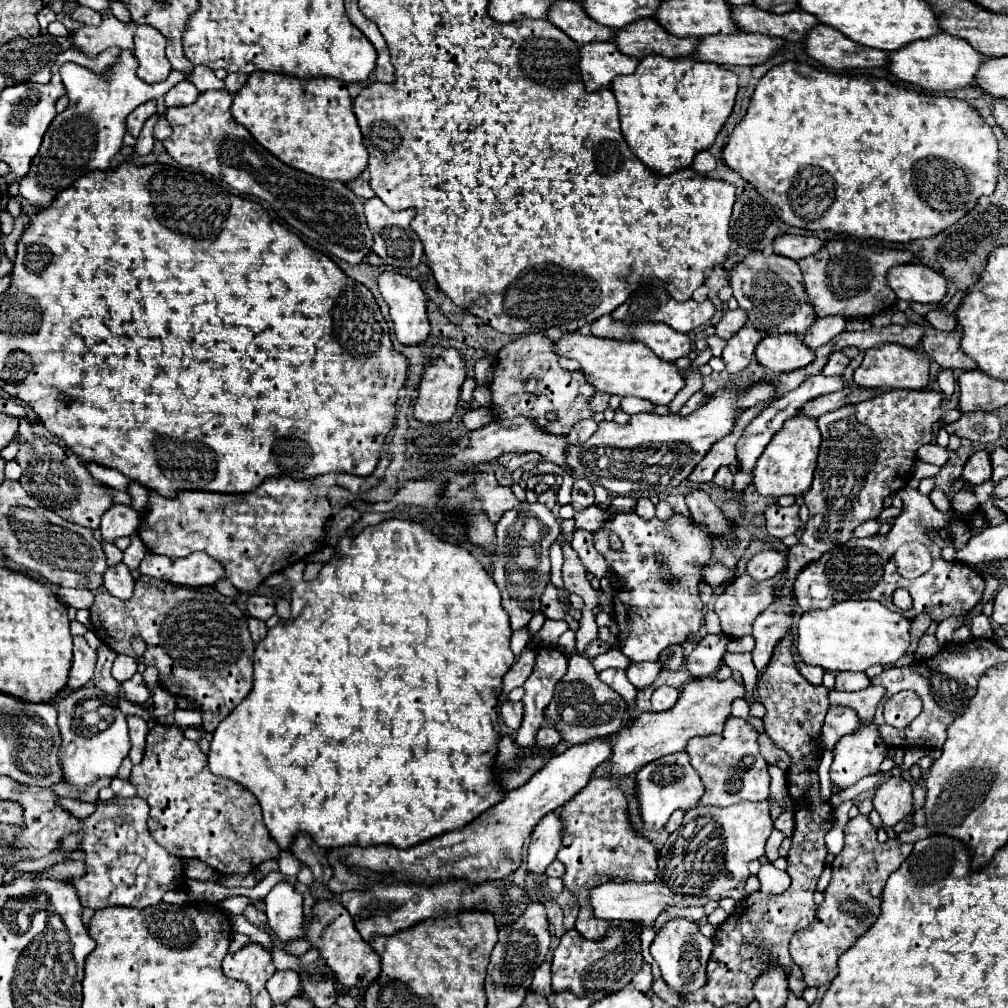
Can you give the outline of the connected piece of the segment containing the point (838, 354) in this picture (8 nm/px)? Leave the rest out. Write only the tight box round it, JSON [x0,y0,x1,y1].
[823,351,849,375]

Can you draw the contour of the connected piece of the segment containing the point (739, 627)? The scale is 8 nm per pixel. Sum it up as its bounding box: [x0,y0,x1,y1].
[715,575,781,639]

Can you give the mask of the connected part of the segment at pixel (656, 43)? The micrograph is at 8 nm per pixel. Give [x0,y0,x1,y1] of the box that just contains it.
[613,19,699,59]

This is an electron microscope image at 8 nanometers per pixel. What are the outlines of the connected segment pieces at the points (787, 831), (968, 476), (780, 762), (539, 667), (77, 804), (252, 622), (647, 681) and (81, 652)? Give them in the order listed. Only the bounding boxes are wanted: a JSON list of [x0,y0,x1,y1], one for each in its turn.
[[775,811,795,837],[961,451,991,485],[759,733,791,771],[511,649,567,749],[57,798,99,819],[249,617,267,643],[627,661,661,691],[67,637,95,691]]

